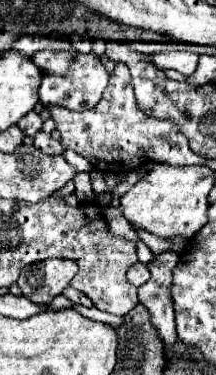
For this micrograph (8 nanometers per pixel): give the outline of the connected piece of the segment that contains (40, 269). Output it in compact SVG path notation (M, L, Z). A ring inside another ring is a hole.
M45 259L21 269L21 293L33 303L49 303L69 285L77 273L77 263L69 259Z

